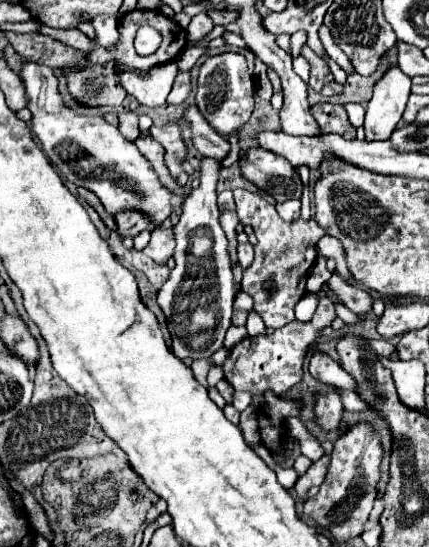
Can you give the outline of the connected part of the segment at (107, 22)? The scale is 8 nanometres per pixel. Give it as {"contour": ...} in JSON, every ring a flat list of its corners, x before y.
{"contour":[[97,16,92,24,96,31,97,41,107,49,112,49,114,43,118,41,119,32,117,30,116,16]]}

